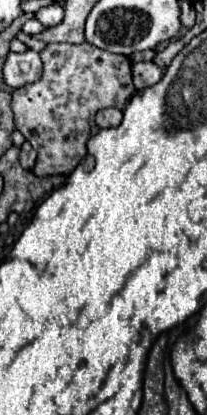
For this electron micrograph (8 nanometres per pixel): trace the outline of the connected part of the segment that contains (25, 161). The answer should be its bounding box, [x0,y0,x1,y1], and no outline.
[21,141,37,169]

